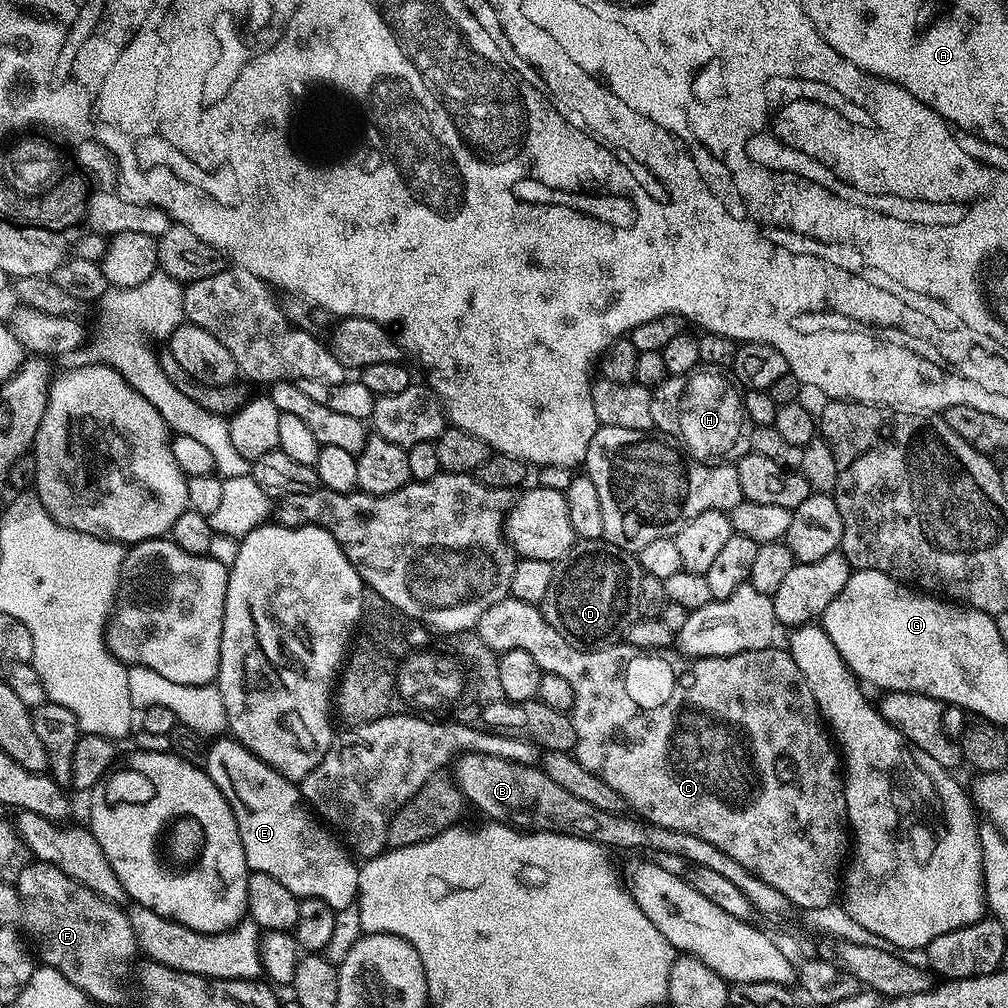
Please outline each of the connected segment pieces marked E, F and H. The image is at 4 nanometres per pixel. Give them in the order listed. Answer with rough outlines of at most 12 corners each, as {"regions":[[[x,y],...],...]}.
{"regions":[[[235,738],[206,771],[251,871],[337,910],[357,903],[353,853],[299,787]],[[49,864],[15,883],[41,965],[120,1004],[129,913]],[[701,366],[652,392],[661,433],[703,464],[735,464],[753,425],[735,379]]]}

